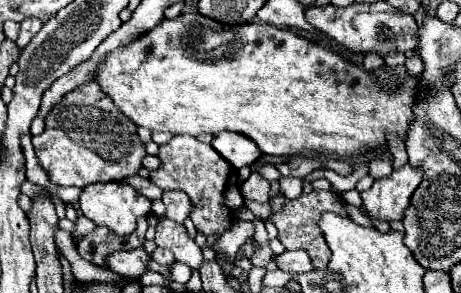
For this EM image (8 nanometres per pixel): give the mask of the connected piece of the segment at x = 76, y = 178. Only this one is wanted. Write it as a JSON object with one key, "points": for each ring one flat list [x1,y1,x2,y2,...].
{"points":[[88,82,66,94,64,100,56,104,46,116,46,130,40,136,32,136,32,144,40,164,50,174,50,180,58,186,84,188,84,184,90,182,112,182,136,176,142,168,142,158,146,156,146,146,138,138,136,126,118,108,114,108,112,100,108,100,108,96,100,92,100,86,96,82]]}

